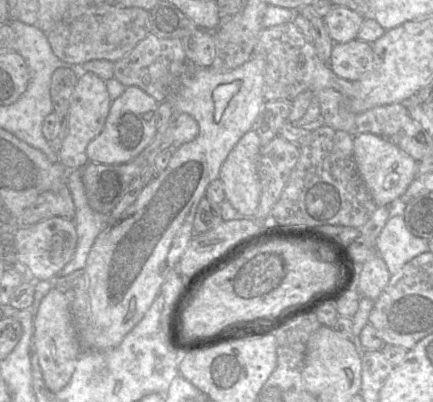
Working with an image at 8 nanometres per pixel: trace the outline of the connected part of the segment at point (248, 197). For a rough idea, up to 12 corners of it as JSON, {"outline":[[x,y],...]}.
{"outline":[[255,130],[221,166],[225,198],[253,217],[260,197]]}

